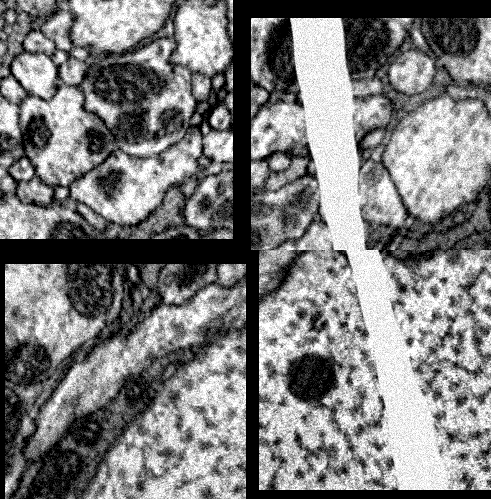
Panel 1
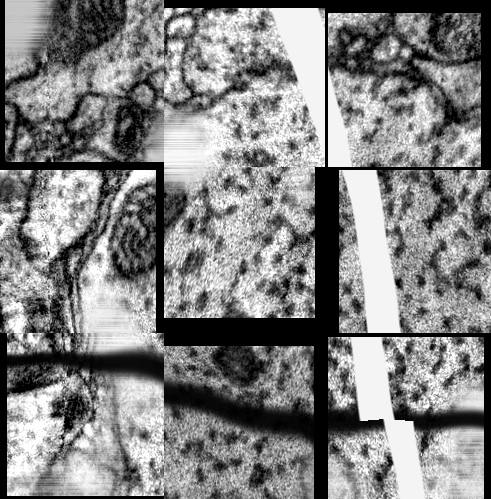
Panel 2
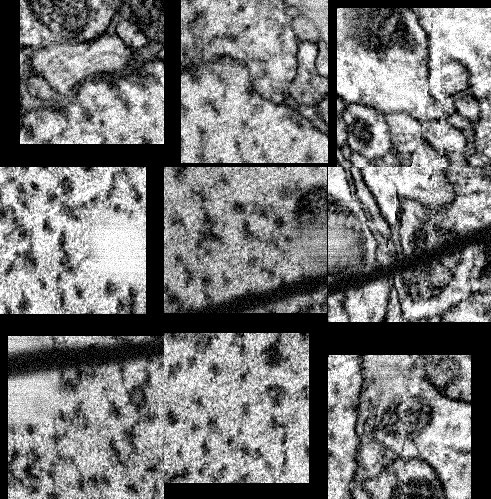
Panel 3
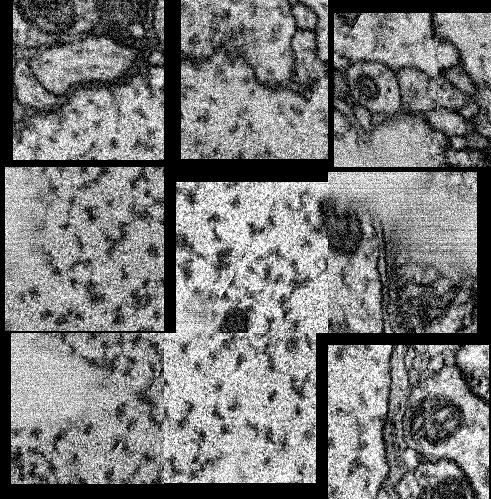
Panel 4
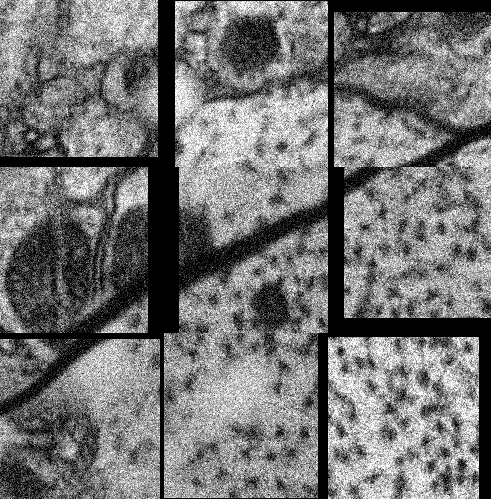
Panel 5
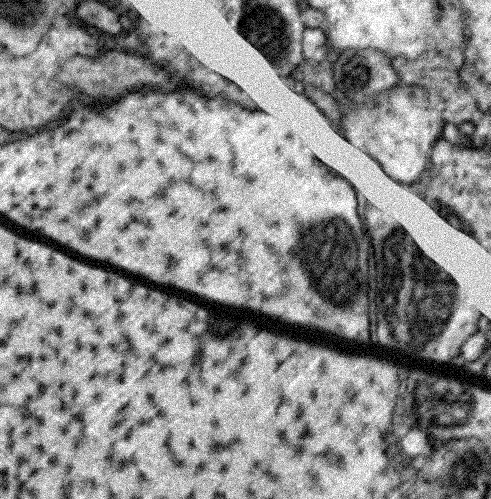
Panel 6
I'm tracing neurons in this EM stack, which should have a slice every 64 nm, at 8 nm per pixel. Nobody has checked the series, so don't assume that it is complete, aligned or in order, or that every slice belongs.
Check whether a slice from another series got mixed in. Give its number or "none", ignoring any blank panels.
1

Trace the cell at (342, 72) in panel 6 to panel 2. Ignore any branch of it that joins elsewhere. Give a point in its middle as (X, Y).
(120, 135)

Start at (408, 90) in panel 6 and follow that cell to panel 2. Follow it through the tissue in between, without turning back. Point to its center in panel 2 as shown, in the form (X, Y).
(61, 208)

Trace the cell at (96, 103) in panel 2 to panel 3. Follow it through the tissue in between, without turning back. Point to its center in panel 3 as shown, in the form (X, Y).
(407, 134)

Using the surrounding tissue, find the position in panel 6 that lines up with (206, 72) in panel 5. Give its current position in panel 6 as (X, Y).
(302, 67)

